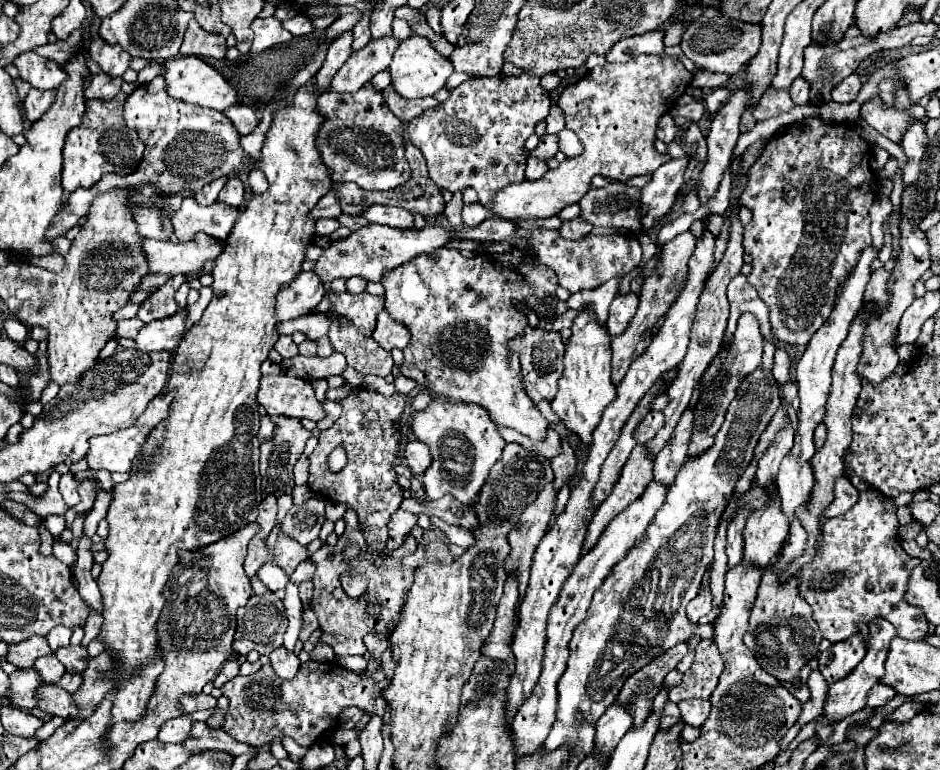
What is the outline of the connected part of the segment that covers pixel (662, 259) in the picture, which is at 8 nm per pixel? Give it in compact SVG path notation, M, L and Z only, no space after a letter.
M683 232L679 236L675 236L673 240L669 240L665 246L661 246L659 252L659 262L655 266L655 270L651 272L651 276L645 278L643 288L641 288L641 296L639 296L639 308L633 316L633 320L627 324L625 332L619 336L611 338L611 350L613 350L613 370L611 370L611 378L613 384L619 384L629 368L629 364L641 356L647 346L651 344L651 328L653 324L669 310L669 306L675 302L675 298L679 298L685 282L687 282L687 262L695 250L695 236L689 232Z

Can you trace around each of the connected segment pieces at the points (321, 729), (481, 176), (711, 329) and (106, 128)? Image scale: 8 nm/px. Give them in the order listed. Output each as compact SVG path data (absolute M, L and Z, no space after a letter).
M369 660L365 674L345 670L337 662L305 662L293 680L283 680L265 664L251 676L235 676L221 686L223 696L229 698L229 710L223 720L223 730L237 742L249 746L265 746L273 738L291 736L299 746L311 748L327 730L335 730L341 710L357 706L367 714L385 714L383 690L389 686L383 670L375 660Z
M535 74L471 78L459 84L445 102L413 118L407 124L407 134L427 158L429 176L439 188L451 192L475 188L479 204L491 208L491 198L499 188L525 180L523 142L547 118L549 106L549 92L541 88Z
M739 206L731 212L731 238L727 242L727 250L725 250L725 256L723 260L719 262L719 266L715 268L715 272L709 276L707 280L707 286L699 298L699 306L697 306L697 312L695 312L695 320L693 320L693 326L691 326L691 342L689 342L689 348L687 348L687 354L681 362L681 370L675 378L675 382L667 388L667 398L669 398L669 404L667 408L663 410L663 416L665 416L665 424L663 428L657 432L657 436L645 446L647 452L651 456L657 456L659 450L667 444L667 440L671 438L673 434L673 428L677 426L689 398L691 398L691 392L693 392L693 386L699 382L699 378L703 376L707 364L711 362L711 358L719 352L719 344L723 340L723 332L725 332L725 326L727 326L727 316L729 316L729 302L727 302L727 296L725 296L725 290L727 290L727 284L731 282L731 278L735 278L743 266L743 224L739 222L737 218L737 212L739 212Z
M119 92L109 102L91 100L87 104L87 114L83 118L83 124L67 134L67 142L63 150L63 182L61 182L65 192L73 192L75 188L91 188L107 172L131 174L131 170L135 170L135 148L137 148L137 166L139 166L145 146L137 130L127 128L123 120L125 98L127 94Z

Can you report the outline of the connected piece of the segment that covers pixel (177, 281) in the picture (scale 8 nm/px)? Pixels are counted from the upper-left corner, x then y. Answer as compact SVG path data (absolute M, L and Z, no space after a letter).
M183 274L171 278L165 286L161 286L149 300L145 300L139 308L137 318L141 318L143 322L153 322L153 320L163 320L169 318L177 312L177 304L173 300L175 290L185 282L187 278Z

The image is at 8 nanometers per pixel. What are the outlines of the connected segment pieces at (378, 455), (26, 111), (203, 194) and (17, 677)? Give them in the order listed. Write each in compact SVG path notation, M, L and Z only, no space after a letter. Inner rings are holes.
M357 388L361 392L351 392L347 398L339 400L343 414L341 418L329 428L319 434L319 444L309 456L309 488L323 498L345 502L351 510L357 512L359 522L367 528L365 540L367 544L375 546L375 550L383 550L387 542L387 520L399 508L403 500L403 492L397 484L397 474L393 466L397 464L397 452L401 436L395 430L395 422L399 414L403 414L407 404L407 394L395 392L393 396L381 396L379 392ZM337 446L345 446L347 450L347 466L333 474L327 468L327 456Z
M29 90L29 94L25 96L21 108L23 108L23 118L29 122L39 120L47 108L53 104L55 100L55 90L47 90L47 92L39 92L39 90Z
M215 178L215 182L209 182L207 186L203 186L201 192L195 192L195 196L193 196L195 202L201 204L201 206L209 206L209 204L213 204L213 202L217 200L219 190L225 186L225 182L227 182L227 178Z
M17 670L9 674L9 696L5 700L21 710L33 710L37 704L33 692L37 686L41 686L41 676L37 670Z

